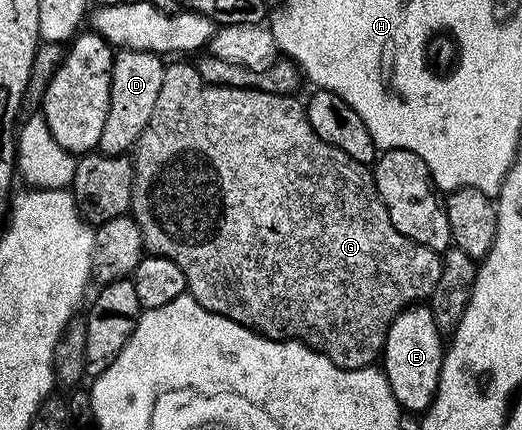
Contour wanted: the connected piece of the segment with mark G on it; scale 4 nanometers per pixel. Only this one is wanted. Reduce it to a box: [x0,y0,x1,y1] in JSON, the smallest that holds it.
[131,61,441,369]

